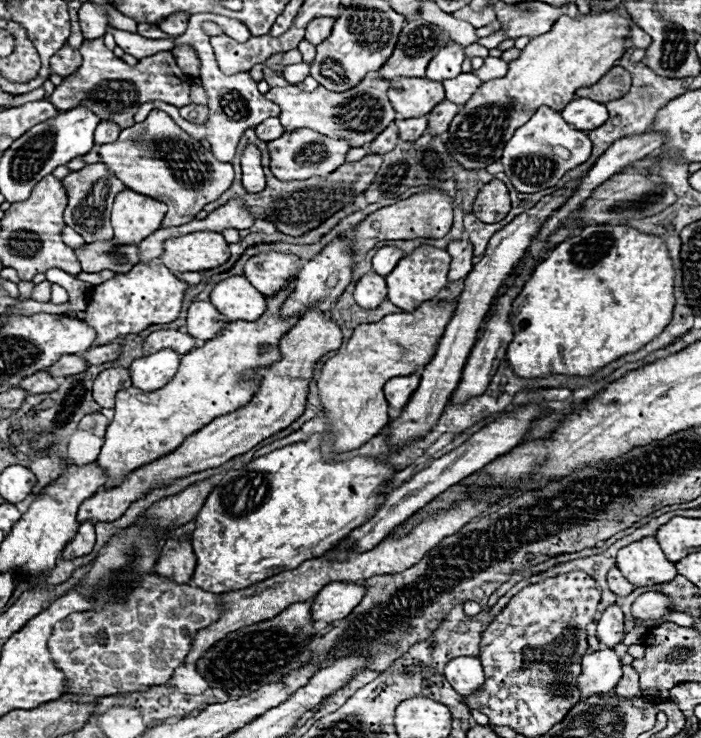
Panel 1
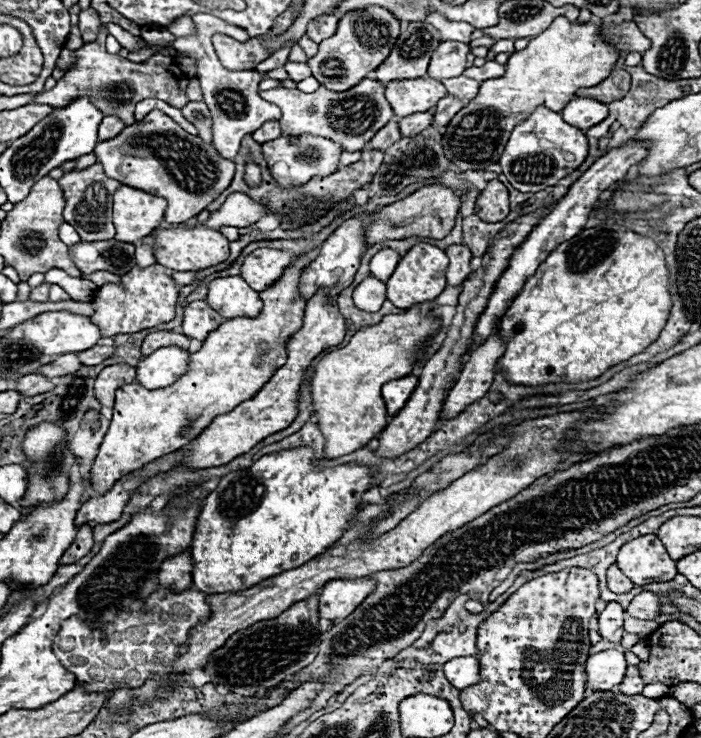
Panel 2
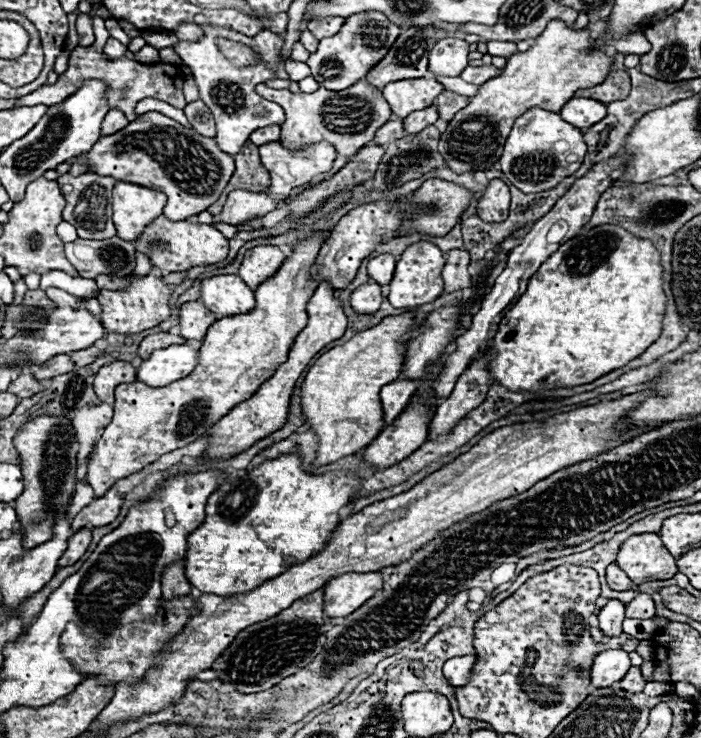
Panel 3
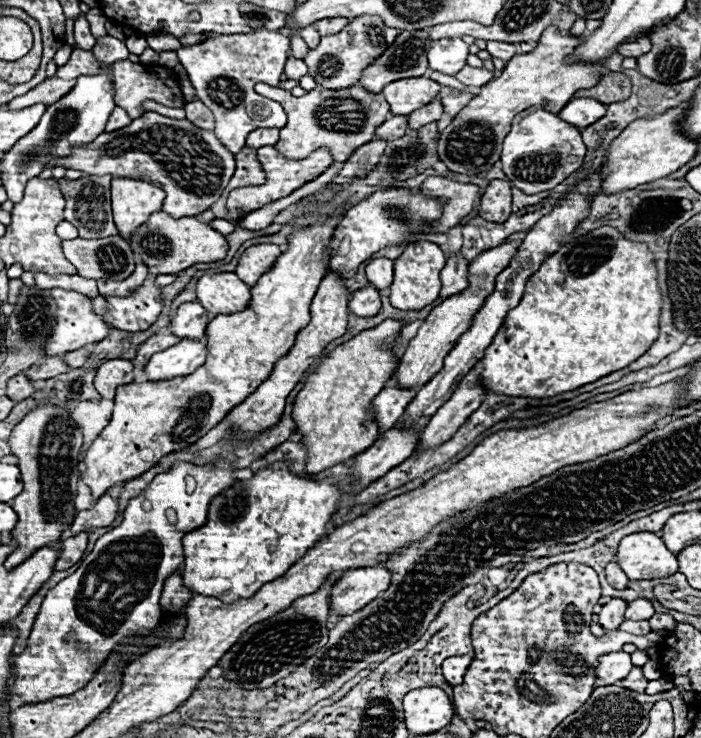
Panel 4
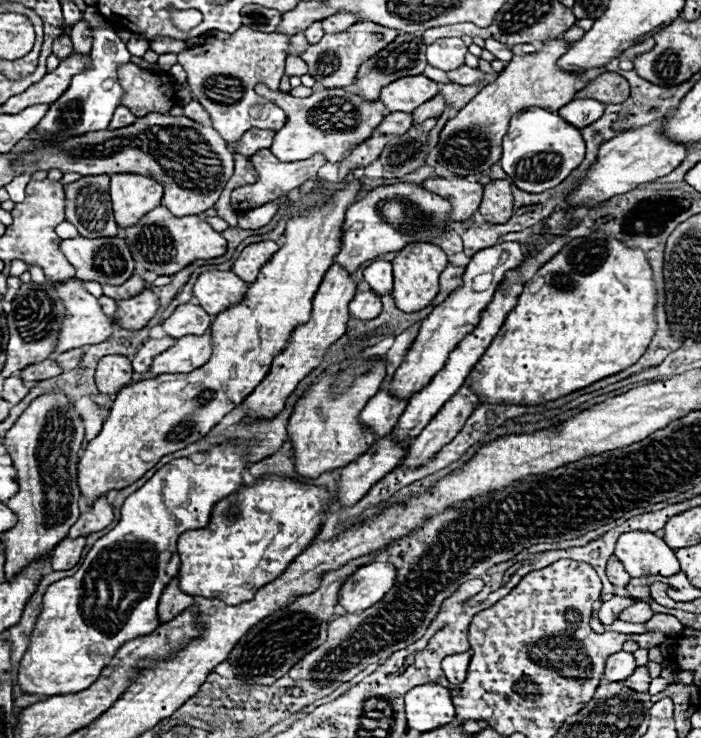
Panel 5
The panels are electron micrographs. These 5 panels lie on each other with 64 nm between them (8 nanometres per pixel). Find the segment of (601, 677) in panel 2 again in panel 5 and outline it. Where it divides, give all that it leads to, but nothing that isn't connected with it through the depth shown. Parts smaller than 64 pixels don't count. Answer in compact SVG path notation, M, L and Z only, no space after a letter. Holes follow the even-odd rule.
M624 650L616 652L606 658L606 668L604 668L600 684L626 680L634 672L634 668L636 668L636 660L634 660L632 652L624 652Z

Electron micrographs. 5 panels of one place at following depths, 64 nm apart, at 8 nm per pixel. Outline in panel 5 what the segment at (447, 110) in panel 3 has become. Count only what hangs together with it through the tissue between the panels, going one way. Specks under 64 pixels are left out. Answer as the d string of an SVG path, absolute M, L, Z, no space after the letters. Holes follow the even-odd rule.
M437 83L440 94L444 96L446 104L454 110L460 110L464 108L480 90L484 84L474 84L474 86L460 86L456 83L442 84Z

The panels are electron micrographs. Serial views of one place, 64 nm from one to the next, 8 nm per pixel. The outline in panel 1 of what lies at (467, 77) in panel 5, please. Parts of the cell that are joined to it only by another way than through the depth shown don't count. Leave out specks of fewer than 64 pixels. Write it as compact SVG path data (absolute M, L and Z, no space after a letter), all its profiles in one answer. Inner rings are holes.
M488 56L488 58L484 58L484 66L480 70L476 70L476 76L480 76L482 82L494 80L498 76L506 76L506 68L508 68L508 64L504 60Z

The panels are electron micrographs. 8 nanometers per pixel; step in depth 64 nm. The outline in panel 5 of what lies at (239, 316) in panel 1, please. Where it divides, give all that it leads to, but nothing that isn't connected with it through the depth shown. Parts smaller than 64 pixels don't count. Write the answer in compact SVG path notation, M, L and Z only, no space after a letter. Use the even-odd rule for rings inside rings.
M210 270L198 276L194 284L194 296L206 312L216 316L222 310L232 308L236 300L242 300L242 296L246 296L246 288L248 284L240 280L234 272Z

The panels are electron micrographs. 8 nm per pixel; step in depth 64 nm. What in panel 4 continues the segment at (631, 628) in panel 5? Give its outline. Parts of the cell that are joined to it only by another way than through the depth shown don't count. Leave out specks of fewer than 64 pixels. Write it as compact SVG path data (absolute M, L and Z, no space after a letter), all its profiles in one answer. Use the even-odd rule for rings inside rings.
M624 620L624 622L622 622L622 624L619 626L619 630L638 636L643 636L651 632L648 620L643 621Z

